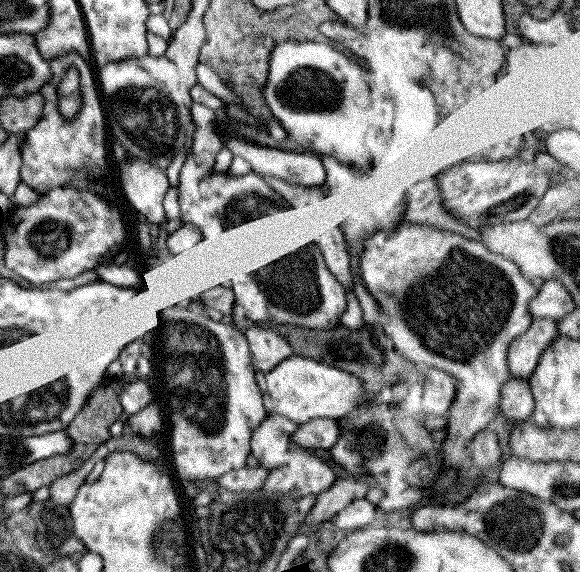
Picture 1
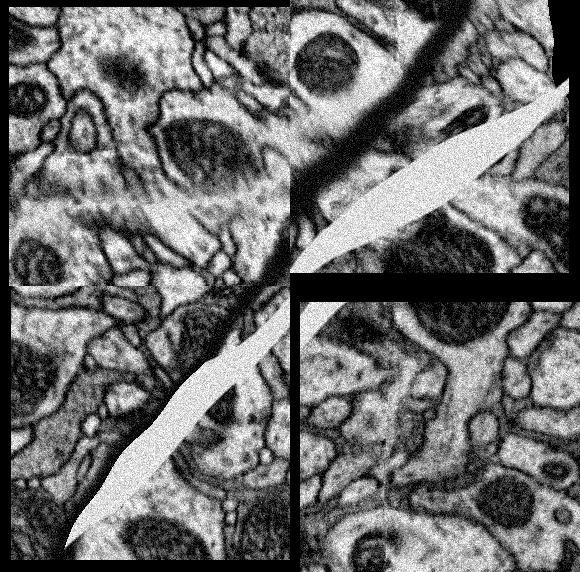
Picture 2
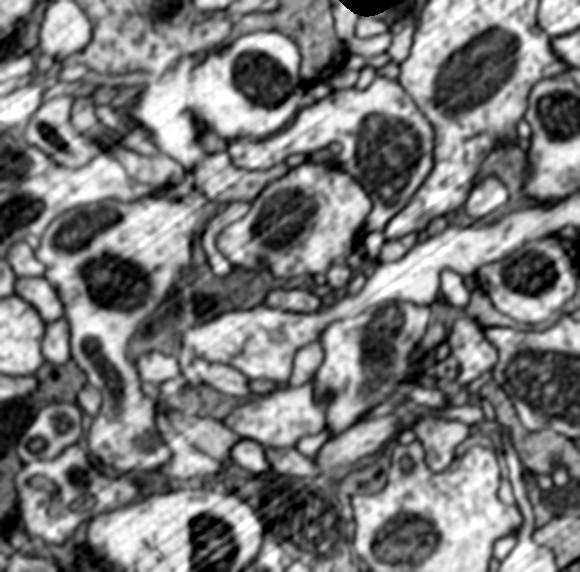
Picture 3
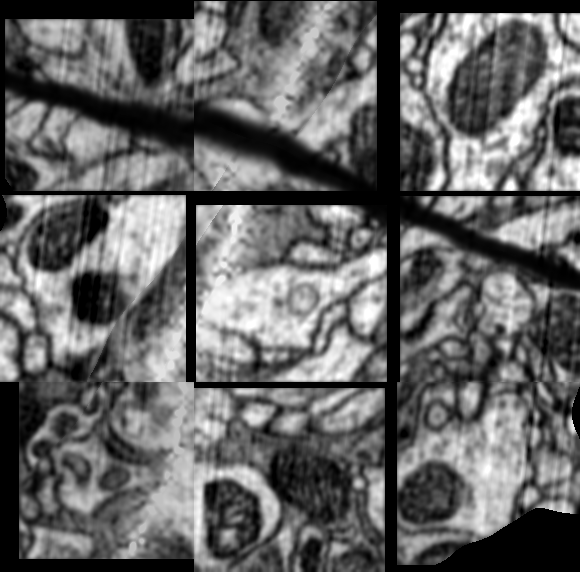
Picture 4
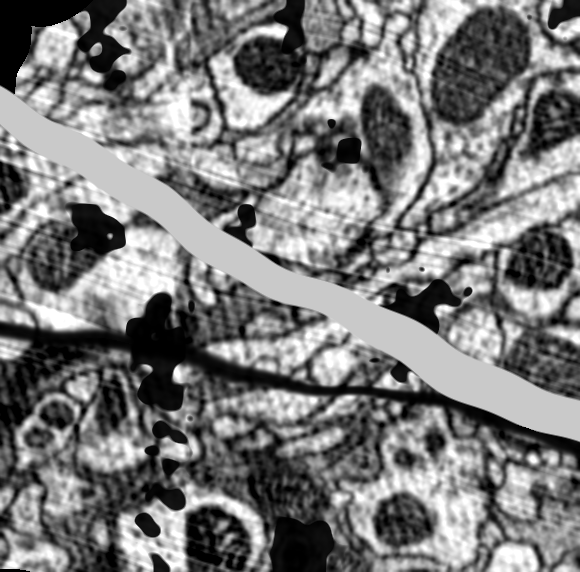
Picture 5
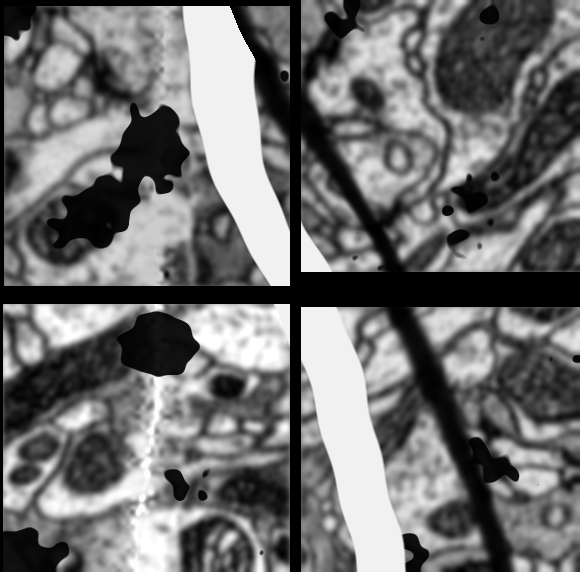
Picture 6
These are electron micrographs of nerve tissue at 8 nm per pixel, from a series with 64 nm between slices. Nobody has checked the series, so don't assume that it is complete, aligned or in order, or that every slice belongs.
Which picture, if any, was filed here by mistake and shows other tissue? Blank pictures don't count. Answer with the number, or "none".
none

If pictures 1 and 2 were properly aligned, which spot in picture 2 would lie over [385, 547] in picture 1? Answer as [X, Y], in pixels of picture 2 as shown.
[378, 527]

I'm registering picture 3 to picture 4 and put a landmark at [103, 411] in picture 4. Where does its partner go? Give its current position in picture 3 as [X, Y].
[77, 433]

